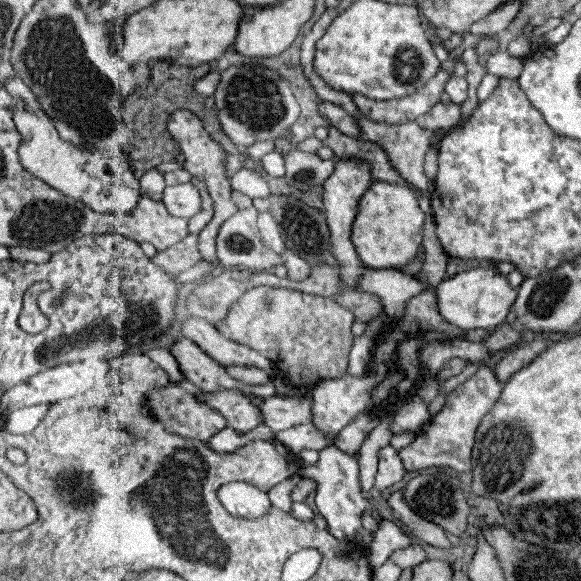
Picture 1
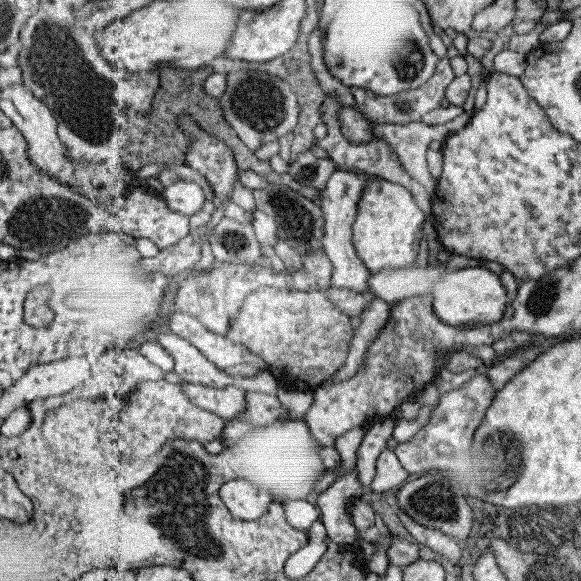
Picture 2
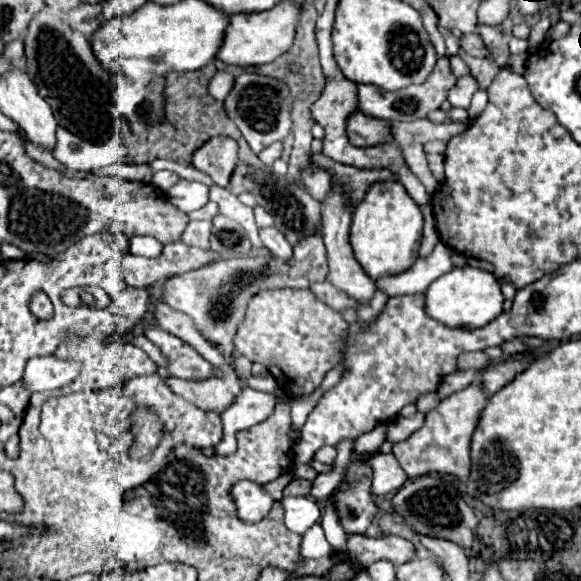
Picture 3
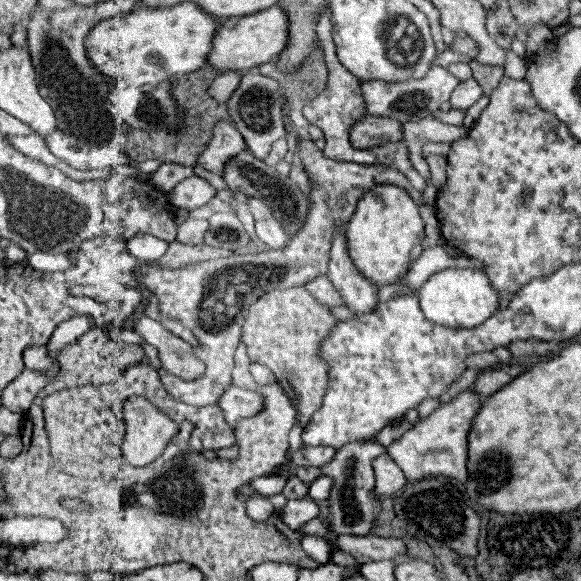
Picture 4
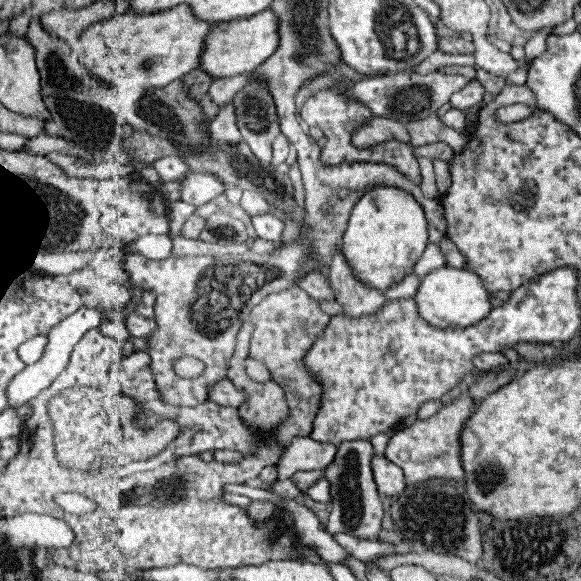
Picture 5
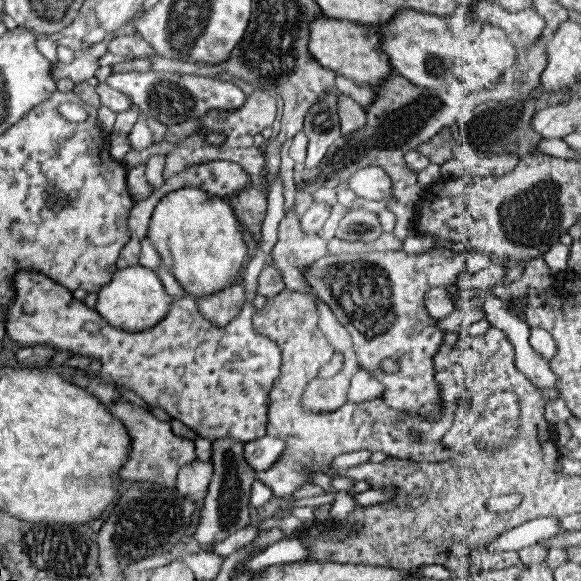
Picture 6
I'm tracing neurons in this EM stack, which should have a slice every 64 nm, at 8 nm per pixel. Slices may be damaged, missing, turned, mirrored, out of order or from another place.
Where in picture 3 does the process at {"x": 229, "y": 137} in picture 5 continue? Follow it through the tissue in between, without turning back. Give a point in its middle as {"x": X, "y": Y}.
{"x": 218, "y": 157}

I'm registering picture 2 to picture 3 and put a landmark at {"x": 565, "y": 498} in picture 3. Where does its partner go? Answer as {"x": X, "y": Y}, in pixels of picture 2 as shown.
{"x": 565, "y": 498}

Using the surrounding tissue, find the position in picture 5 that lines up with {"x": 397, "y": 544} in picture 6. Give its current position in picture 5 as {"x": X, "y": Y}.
{"x": 183, "y": 544}

